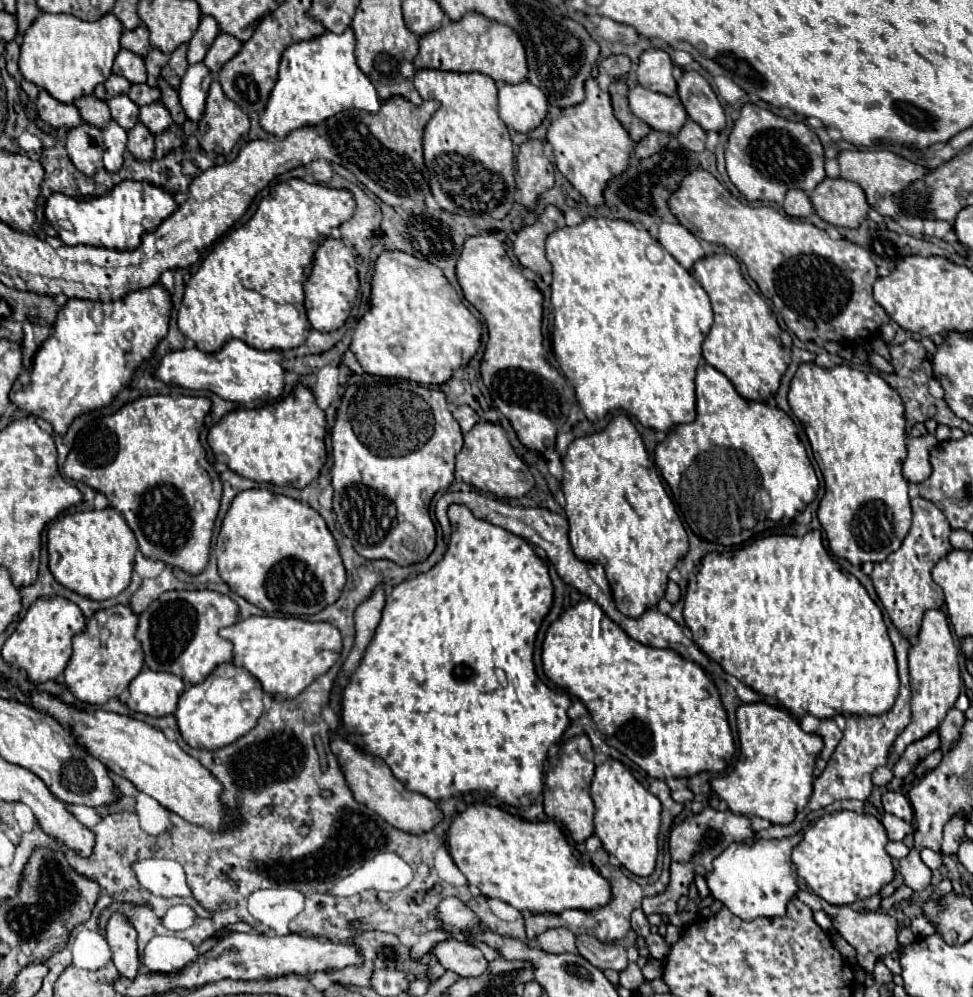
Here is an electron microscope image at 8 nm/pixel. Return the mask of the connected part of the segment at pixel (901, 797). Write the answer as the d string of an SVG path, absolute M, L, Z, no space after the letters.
M889 790L889 792L883 794L881 800L883 800L885 812L889 812L889 814L905 820L905 822L911 822L913 820L913 808L911 808L911 802L907 800L905 794Z

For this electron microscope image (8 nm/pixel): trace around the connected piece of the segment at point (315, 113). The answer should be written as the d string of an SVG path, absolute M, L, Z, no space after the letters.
M347 28L343 34L327 32L315 40L291 44L285 50L279 80L259 124L265 132L285 138L291 130L317 126L343 110L357 108L375 114L379 106L375 86L367 80L367 76L363 76L363 72L359 72L359 66L355 64L355 36L353 30Z

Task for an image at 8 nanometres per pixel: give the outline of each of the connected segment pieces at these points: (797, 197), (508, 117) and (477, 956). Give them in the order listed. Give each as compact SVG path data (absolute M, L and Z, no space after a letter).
M791 188L787 192L785 202L783 202L783 210L793 218L805 218L813 212L813 206L811 206L811 200L807 198L807 194L803 190Z
M531 82L499 86L499 118L507 128L527 134L547 116L547 98Z
M455 938L435 944L433 950L435 950L435 958L447 970L453 970L459 976L475 978L475 976L481 976L489 966L489 962L485 960L479 948L465 942L457 942Z

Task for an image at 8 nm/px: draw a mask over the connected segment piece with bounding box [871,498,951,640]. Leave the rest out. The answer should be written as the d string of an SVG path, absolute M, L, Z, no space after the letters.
M913 498L911 508L913 508L913 524L909 534L901 542L899 550L891 552L883 562L875 564L871 574L873 588L883 608L887 610L891 622L901 632L901 636L907 640L913 640L919 634L925 610L931 610L931 608L939 610L943 606L945 596L943 596L943 590L933 582L931 570L951 550L951 544L949 544L951 526L947 524L947 518L943 516L943 512L925 498Z

